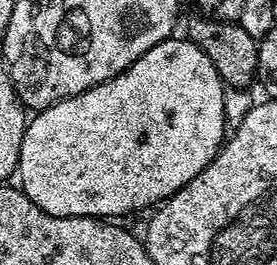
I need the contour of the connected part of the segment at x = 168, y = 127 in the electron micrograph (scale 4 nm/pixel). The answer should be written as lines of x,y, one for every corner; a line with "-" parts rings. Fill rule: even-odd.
170,37
154,48
147,50
141,58
134,60
134,64
130,64
128,69
118,76
114,76
94,88
84,90
80,94
63,98
60,102
55,102
44,110
36,110
33,113
33,118
31,115
27,119
22,136
22,152
18,167
18,179
20,178
21,182
19,185
22,187
24,195
30,200
34,200
34,204
38,204
40,208
54,216
62,216
63,218
112,220
117,217
115,214
128,214
131,210
142,209
143,206
155,207
157,204
163,203
164,199
169,198
174,192
181,190
187,182
194,180
194,176
198,176
198,172
202,172
202,168
210,165
212,157
224,145
226,141
226,130
224,134
226,119
223,106
225,91
225,83
214,68
210,56
206,56
206,52
202,52
202,48
195,46
187,37

